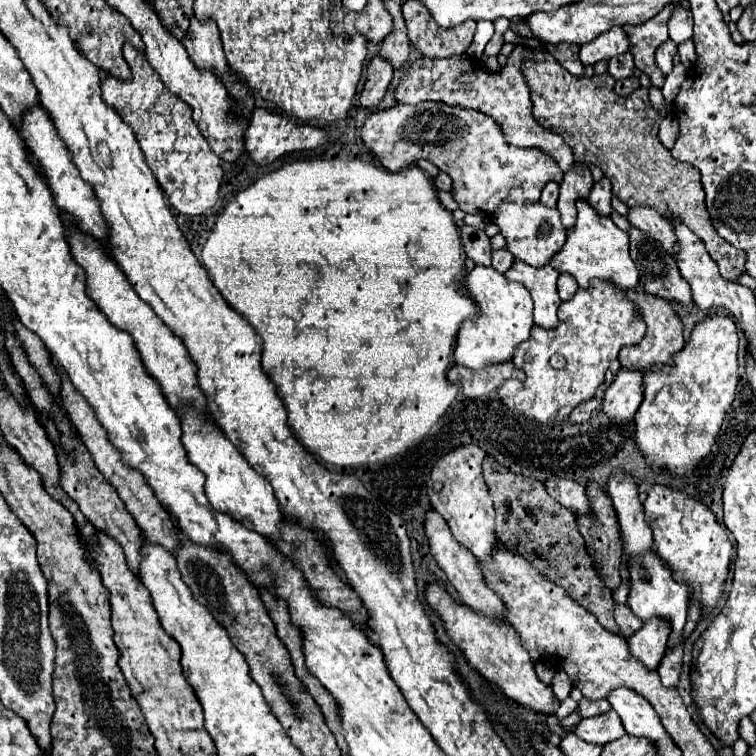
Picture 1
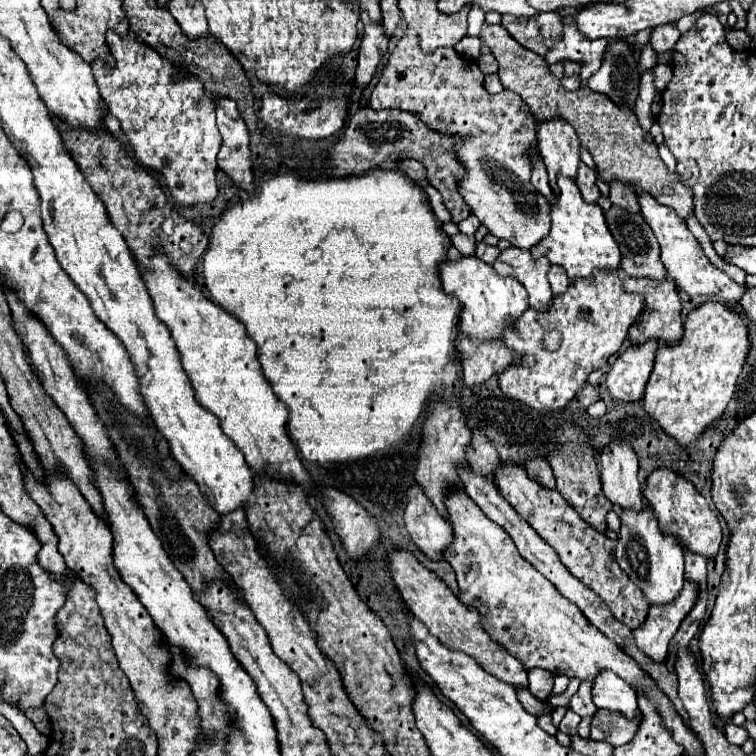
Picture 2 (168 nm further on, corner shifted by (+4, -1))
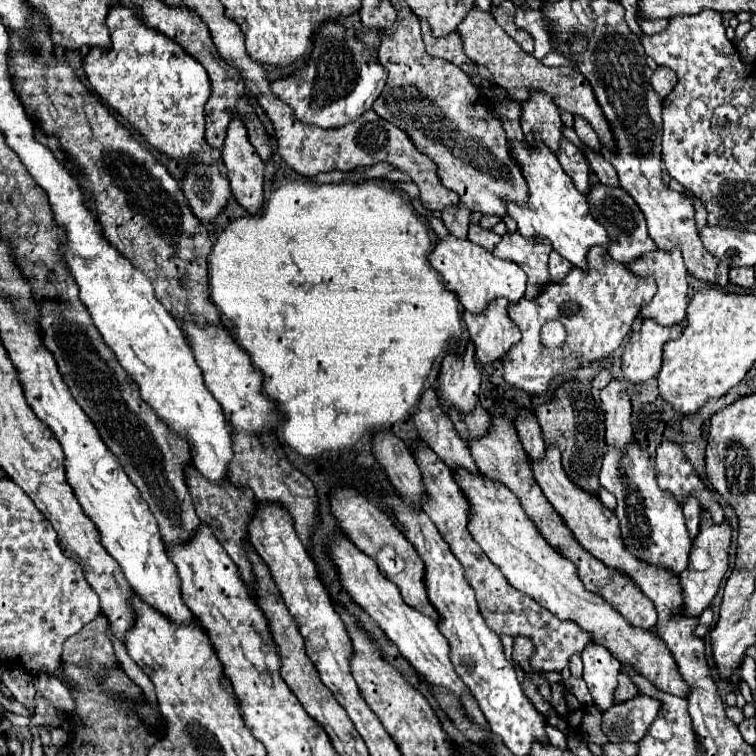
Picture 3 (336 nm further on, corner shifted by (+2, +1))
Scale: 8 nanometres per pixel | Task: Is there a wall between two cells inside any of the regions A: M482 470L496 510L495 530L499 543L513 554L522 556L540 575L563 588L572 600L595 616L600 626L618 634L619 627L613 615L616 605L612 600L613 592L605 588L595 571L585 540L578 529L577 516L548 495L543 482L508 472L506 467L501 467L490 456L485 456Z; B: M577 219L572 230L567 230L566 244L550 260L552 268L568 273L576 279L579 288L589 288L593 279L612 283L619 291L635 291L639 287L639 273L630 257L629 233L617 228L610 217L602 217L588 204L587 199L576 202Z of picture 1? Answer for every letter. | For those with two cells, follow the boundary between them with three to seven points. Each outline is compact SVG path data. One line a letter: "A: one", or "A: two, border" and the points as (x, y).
A: one
B: one

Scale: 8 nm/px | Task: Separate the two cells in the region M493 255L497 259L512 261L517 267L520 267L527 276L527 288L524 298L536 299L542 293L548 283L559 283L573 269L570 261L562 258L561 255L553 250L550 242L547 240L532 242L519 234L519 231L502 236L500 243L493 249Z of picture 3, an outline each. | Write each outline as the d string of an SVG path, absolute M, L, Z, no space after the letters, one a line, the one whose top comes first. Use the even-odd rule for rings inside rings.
M517 230L502 236L492 253L497 259L512 261L526 273L527 288L524 298L536 299L551 282L548 262L552 250L549 241L532 242Z
M552 250L549 255L549 279L552 283L563 281L564 277L573 269L570 261L562 258L561 255Z

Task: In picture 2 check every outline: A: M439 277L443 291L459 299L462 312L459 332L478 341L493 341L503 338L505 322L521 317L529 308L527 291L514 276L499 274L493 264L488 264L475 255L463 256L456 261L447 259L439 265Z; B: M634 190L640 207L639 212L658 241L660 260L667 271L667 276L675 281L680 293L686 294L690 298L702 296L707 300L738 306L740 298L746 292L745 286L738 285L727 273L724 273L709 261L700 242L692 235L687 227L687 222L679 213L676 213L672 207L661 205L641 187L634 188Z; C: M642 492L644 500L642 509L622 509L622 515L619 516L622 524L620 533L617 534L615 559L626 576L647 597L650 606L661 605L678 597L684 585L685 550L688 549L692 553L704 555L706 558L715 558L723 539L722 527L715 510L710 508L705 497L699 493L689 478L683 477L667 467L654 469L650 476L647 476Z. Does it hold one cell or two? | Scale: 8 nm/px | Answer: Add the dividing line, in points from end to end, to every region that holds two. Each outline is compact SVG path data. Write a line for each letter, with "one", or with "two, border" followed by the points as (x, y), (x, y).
A: one
B: one
C: two, border (644, 503), (648, 503), (653, 508), (661, 530), (664, 533), (673, 534), (685, 549)

